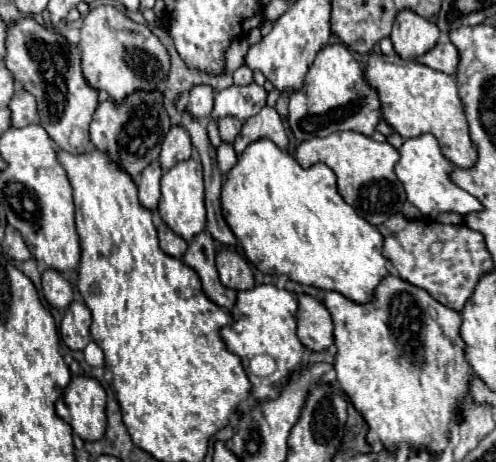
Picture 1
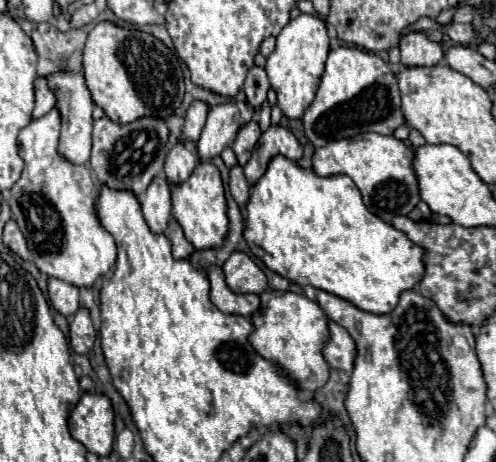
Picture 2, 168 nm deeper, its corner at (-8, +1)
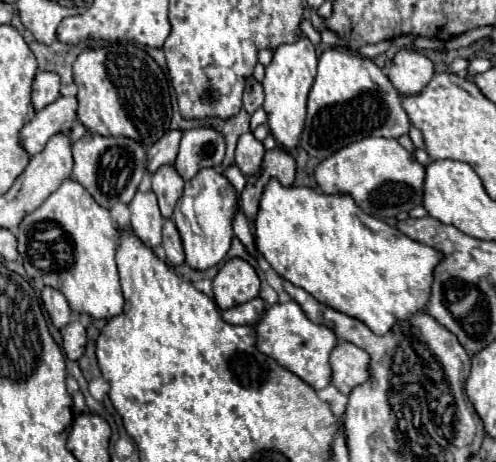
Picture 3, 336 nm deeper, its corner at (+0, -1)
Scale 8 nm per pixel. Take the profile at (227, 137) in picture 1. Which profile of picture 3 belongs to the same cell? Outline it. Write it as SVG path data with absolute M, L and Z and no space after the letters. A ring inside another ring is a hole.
M250 131L240 135L236 145L236 157L234 157L236 167L244 175L252 175L260 167L260 157L264 157L264 145Z

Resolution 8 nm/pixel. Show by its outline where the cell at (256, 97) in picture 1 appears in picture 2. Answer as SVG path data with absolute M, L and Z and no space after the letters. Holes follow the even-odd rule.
M230 101L224 105L212 107L208 111L208 119L202 129L202 135L196 141L196 155L200 157L200 161L212 159L220 155L226 147L230 147L238 131L252 117L254 117L254 109L248 103Z

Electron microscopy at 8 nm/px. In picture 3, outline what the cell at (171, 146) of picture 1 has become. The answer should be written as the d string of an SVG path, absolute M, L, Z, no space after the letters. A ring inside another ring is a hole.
M162 165L152 175L152 191L156 193L160 211L166 219L172 217L172 211L182 193L182 187L184 187L184 179L176 173L174 165Z

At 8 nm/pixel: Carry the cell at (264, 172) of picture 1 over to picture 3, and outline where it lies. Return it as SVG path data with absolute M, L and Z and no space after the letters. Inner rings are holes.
M272 177L260 197L260 207L254 217L254 243L264 259L292 285L302 287L320 303L342 311L366 323L376 335L384 335L400 319L424 309L430 297L432 271L442 255L422 243L412 241L396 227L364 213L350 195L326 195L312 187L284 187Z

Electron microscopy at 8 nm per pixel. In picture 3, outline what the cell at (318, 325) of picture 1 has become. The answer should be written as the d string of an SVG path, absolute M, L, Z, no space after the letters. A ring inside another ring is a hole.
M340 341L332 349L330 365L332 365L332 383L344 395L348 395L356 385L368 379L368 353L364 353L360 347L348 341Z

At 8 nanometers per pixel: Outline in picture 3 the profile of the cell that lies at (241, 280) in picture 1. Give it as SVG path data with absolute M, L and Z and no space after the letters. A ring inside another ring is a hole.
M230 259L216 273L212 287L216 305L220 309L230 309L254 299L260 293L260 279L250 263L244 259Z

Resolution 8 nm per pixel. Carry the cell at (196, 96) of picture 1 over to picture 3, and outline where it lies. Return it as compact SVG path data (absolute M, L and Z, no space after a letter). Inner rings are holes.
M172 129L172 131L164 133L164 137L160 137L160 141L156 141L148 149L148 171L156 171L160 165L174 163L176 155L178 155L180 139L182 139L180 129Z

